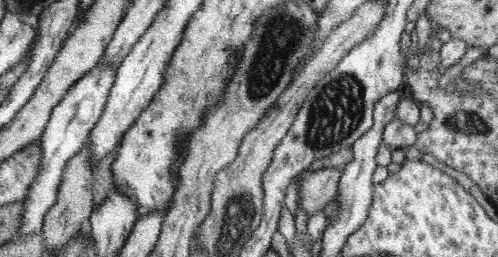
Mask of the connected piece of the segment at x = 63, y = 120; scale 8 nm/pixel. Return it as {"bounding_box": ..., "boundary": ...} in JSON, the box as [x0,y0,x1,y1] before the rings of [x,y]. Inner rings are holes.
{"bounding_box":[17,64,117,235],"boundary":[[[97,64],[69,90],[68,94],[65,94],[65,97],[53,109],[52,117],[49,118],[49,123],[40,139],[42,143],[41,171],[36,181],[28,187],[28,195],[24,197],[24,211],[22,211],[20,231],[17,235],[38,234],[44,229],[45,215],[57,203],[58,190],[67,165],[87,143],[93,127],[100,121],[116,79],[117,69],[114,66]]]}

